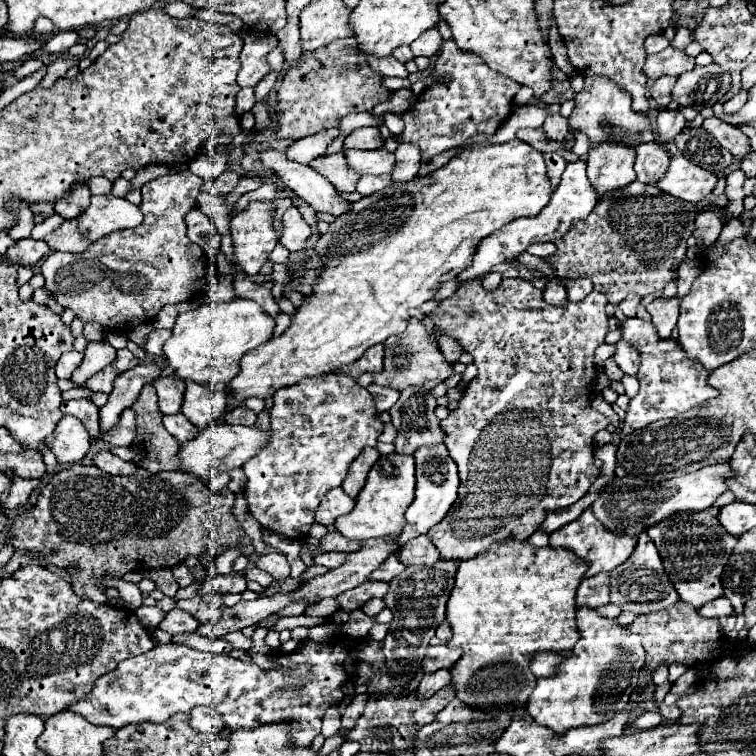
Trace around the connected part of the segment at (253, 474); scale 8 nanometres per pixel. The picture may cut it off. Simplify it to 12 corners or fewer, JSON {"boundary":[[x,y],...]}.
{"boundary":[[346,374],[278,390],[244,462],[262,528],[302,540],[384,424]]}

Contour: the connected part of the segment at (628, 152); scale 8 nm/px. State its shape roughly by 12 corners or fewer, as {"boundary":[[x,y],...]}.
{"boundary":[[590,146],[588,178],[598,194],[632,180],[636,148]]}

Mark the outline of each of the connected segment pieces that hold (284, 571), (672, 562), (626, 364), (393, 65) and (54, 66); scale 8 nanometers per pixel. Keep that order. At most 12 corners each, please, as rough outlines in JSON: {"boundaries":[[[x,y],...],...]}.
{"boundaries":[[[268,552],[254,560],[254,566],[284,580],[290,564],[280,552]],[[720,506],[676,514],[646,532],[680,600],[700,608],[724,594],[738,542]],[[624,338],[616,342],[614,360],[626,374],[636,374],[640,354]],[[392,56],[370,58],[382,76],[408,78],[406,66]],[[58,58],[52,62],[38,84],[40,88],[52,86],[70,66],[74,58]]]}

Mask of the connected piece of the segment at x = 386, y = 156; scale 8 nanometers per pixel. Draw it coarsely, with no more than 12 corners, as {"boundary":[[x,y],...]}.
{"boundary":[[348,150],[348,166],[358,174],[392,174],[394,152]]}

